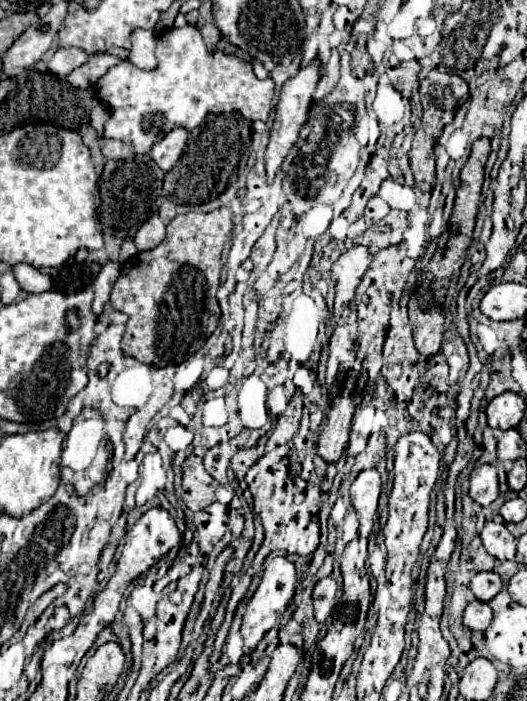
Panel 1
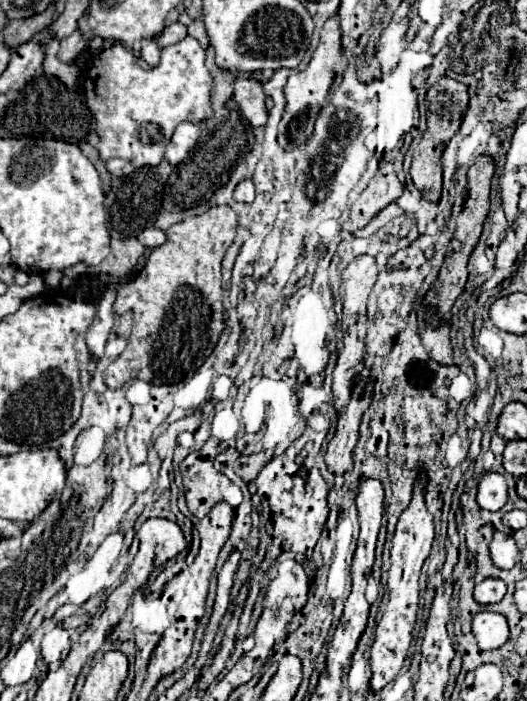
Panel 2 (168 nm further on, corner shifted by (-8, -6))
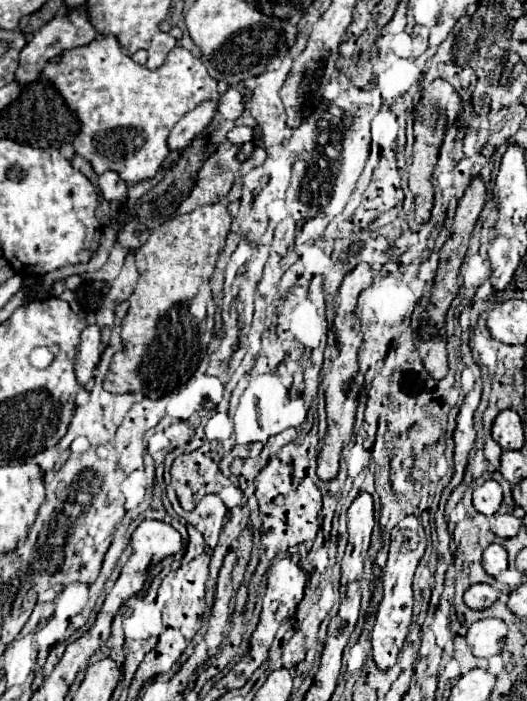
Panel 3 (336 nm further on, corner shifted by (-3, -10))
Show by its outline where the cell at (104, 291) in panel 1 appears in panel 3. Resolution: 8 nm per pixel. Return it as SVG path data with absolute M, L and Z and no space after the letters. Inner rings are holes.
M87 325L81 333L79 353L75 361L75 375L81 385L93 377L93 371L101 359L101 329L97 325Z

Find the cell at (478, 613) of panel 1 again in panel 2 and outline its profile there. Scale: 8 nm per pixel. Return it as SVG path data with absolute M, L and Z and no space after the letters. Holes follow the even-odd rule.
M484 611L484 613L478 613L474 617L472 633L474 633L474 637L478 641L478 647L482 651L498 649L510 637L510 629L508 629L506 617L500 615L500 613L492 613L492 611Z

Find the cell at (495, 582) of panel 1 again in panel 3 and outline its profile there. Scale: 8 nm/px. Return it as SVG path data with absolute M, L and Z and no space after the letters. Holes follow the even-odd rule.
M471 585L465 591L465 605L471 609L487 609L499 599L499 591L491 585Z

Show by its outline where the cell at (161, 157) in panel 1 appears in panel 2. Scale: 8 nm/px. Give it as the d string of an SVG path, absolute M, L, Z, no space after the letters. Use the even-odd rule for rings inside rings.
M184 121L176 127L166 149L166 159L170 165L178 165L188 155L188 151L196 145L200 137L200 131L202 131L202 125L192 121Z

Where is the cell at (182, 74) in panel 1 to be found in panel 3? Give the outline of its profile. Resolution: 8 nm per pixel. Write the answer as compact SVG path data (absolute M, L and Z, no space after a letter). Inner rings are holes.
M109 35L103 39L95 39L85 47L75 47L71 51L65 51L61 55L59 63L47 63L43 69L43 77L53 81L67 105L77 113L81 131L75 137L73 145L75 151L91 161L95 173L105 173L109 169L117 171L119 177L127 183L139 183L143 179L151 179L157 175L159 165L167 157L167 135L171 127L187 115L187 111L193 111L199 103L211 99L217 101L217 81L211 79L207 73L207 67L201 63L201 59L193 57L187 49L175 47L165 63L157 67L155 71L145 69L143 65L135 63L131 57L127 57L121 51L119 41Z

